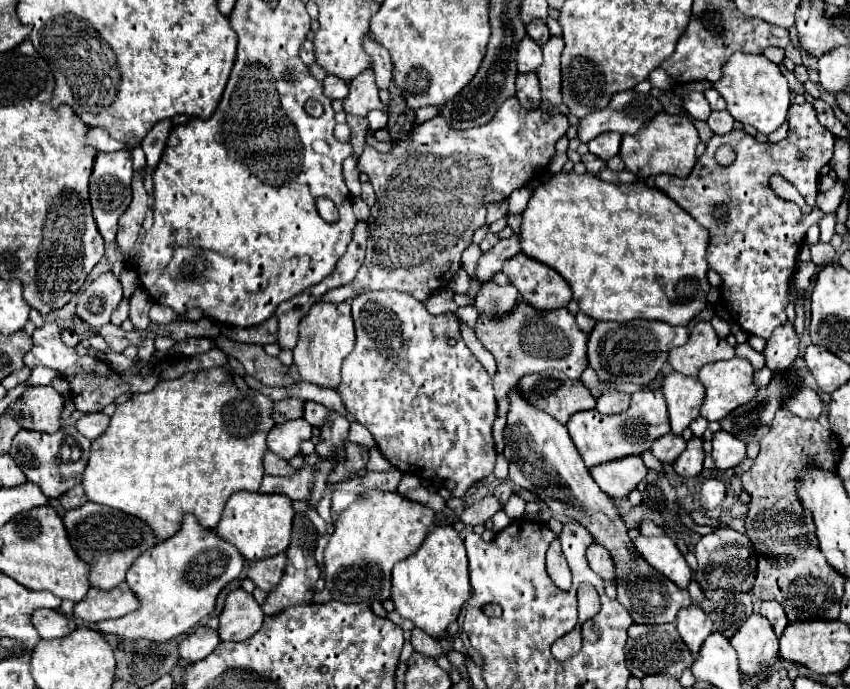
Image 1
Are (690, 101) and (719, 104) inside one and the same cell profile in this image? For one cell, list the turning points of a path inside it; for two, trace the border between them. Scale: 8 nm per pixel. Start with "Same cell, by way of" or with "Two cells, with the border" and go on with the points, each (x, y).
Two cells, with the border (704, 93), (705, 98), (707, 99), (707, 102), (709, 103), (709, 106), (711, 107), (712, 111)

